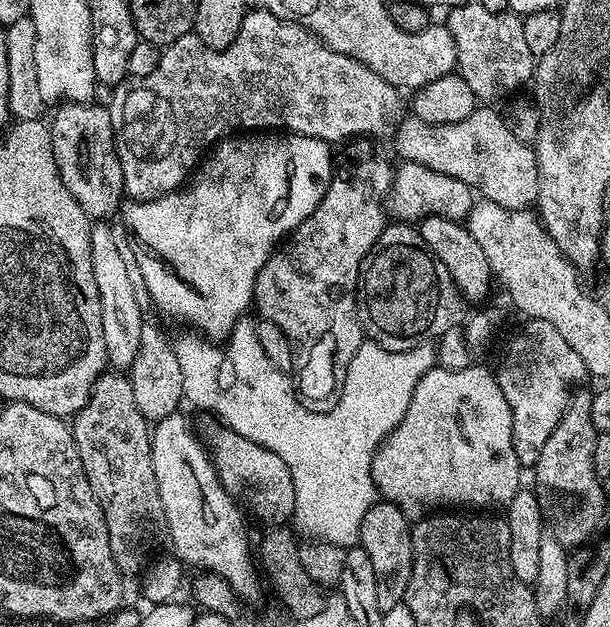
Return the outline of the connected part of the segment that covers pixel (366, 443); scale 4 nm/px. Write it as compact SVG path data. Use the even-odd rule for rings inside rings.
M242 316L229 337L225 338L224 344L215 343L197 331L186 331L190 333L173 338L176 359L184 378L182 396L198 409L211 409L215 413L211 414L226 428L236 431L236 435L244 435L244 439L252 439L260 443L260 447L268 447L268 451L284 459L296 491L292 521L298 524L299 534L306 533L302 535L333 545L357 546L362 536L364 515L368 515L368 507L372 507L376 500L374 480L370 474L374 452L404 419L404 411L408 411L408 403L412 403L412 391L416 391L416 383L420 383L428 370L435 368L435 346L427 343L408 351L388 351L375 341L363 340L346 368L338 402L327 413L313 413L298 402L293 380L283 370L276 368L268 355L264 355L255 318L251 317Z

